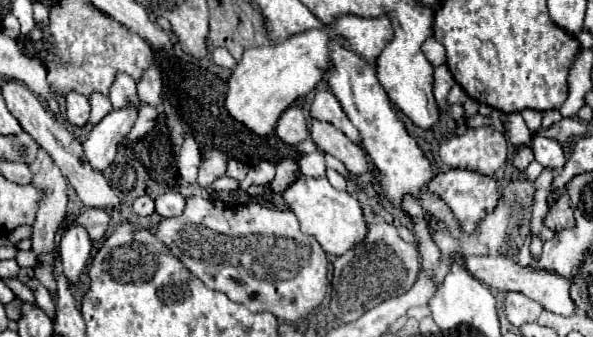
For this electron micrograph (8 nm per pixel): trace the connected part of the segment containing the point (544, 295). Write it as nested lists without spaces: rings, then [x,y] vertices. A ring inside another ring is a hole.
[[[464,257],[464,263],[468,267],[468,271],[484,281],[490,287],[496,287],[500,291],[518,291],[524,293],[526,297],[534,299],[536,303],[540,303],[544,309],[552,311],[552,313],[560,313],[560,315],[572,315],[576,311],[574,301],[570,299],[570,287],[572,287],[572,277],[564,277],[558,275],[554,271],[546,271],[540,267],[532,267],[526,265],[522,267],[518,261],[510,259],[510,257]]]

